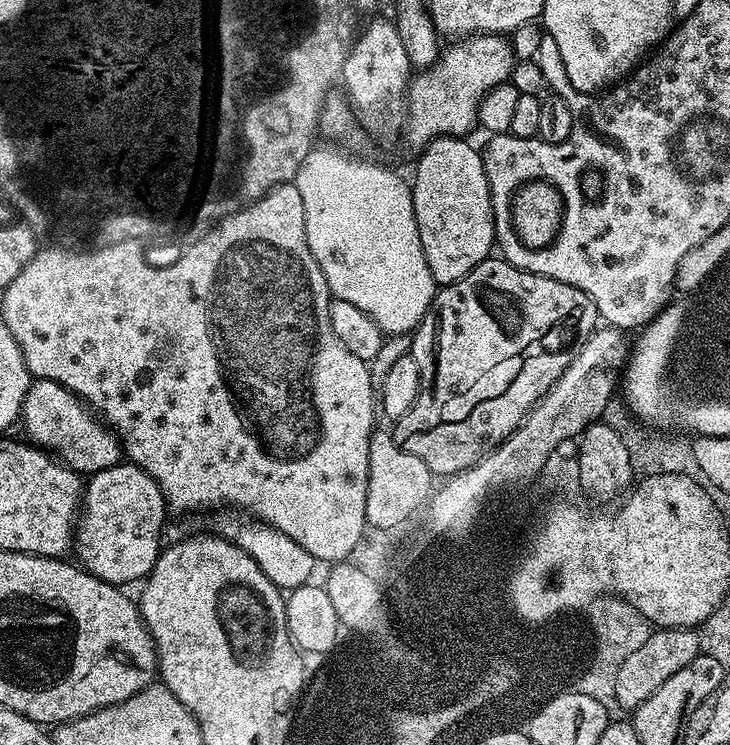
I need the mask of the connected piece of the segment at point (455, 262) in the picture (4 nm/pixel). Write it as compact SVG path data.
M440 136L424 145L416 160L416 173L410 176L414 222L418 222L418 238L422 238L422 254L426 254L428 275L436 279L437 285L453 284L474 266L493 255L496 244L496 223L492 209L492 195L486 178L483 155L467 139L458 136Z

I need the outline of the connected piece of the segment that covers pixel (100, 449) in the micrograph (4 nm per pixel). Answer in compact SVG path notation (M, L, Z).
M33 379L24 403L23 424L31 443L55 454L75 472L91 474L121 463L122 444L116 433L79 396L58 382Z

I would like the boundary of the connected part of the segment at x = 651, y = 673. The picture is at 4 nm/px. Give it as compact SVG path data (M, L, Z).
M661 628L653 631L638 646L638 650L618 666L614 678L615 703L627 710L634 710L646 702L646 698L650 698L650 694L654 694L654 690L666 682L666 678L678 674L682 666L690 666L690 662L694 662L694 658L701 655L701 652L699 635L691 628Z

